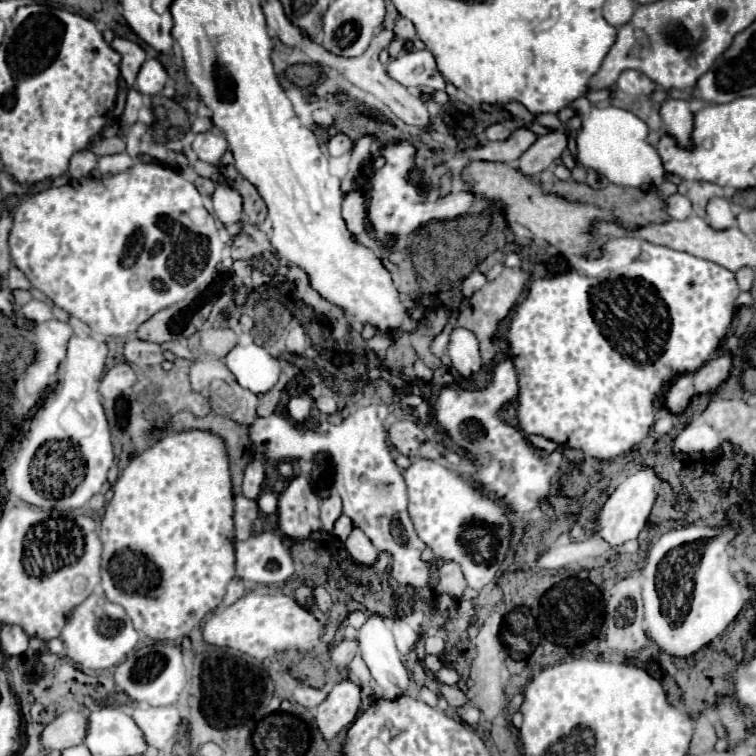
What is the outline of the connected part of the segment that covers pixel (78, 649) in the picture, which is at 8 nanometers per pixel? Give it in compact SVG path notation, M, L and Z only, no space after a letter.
M91 594L73 614L67 618L65 630L61 632L61 640L65 644L67 656L85 666L85 668L111 668L125 660L125 656L137 646L139 632L133 628L133 622L125 614L125 610L105 598L105 594Z

